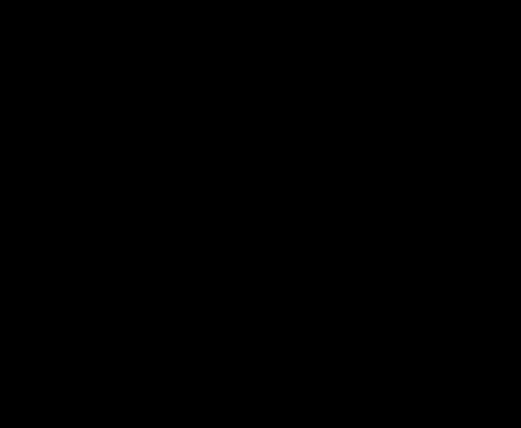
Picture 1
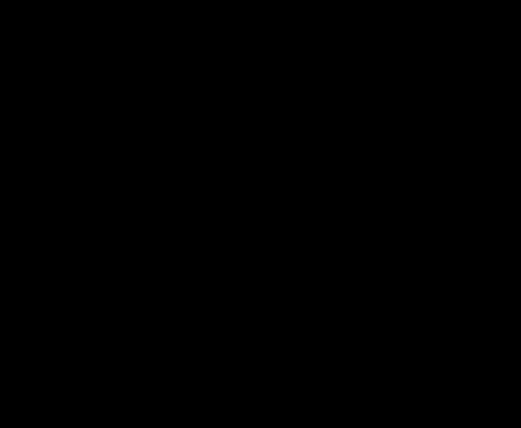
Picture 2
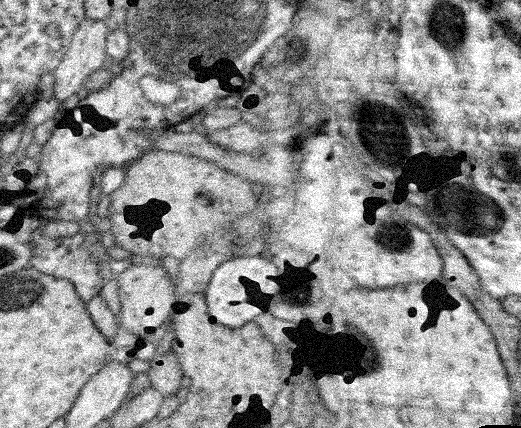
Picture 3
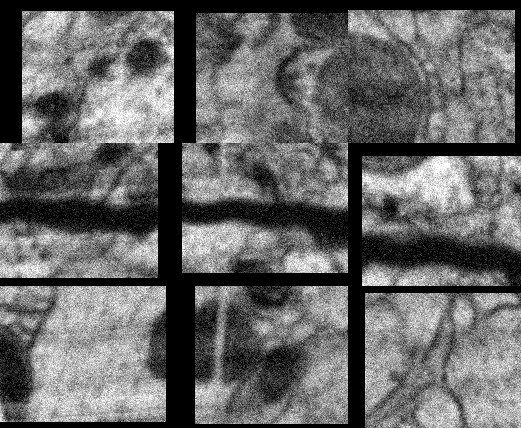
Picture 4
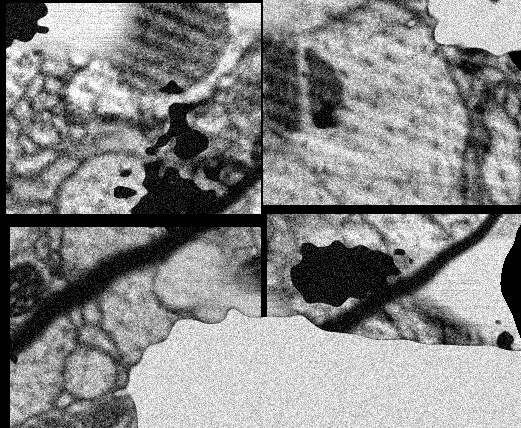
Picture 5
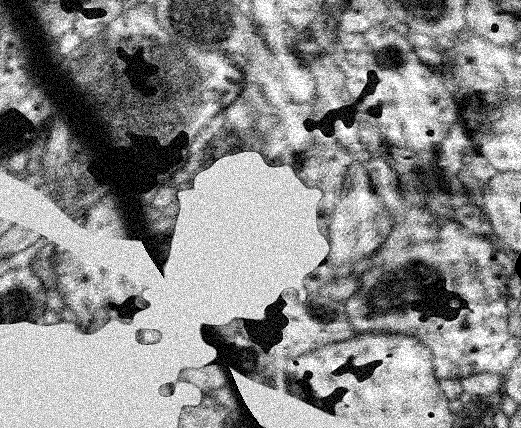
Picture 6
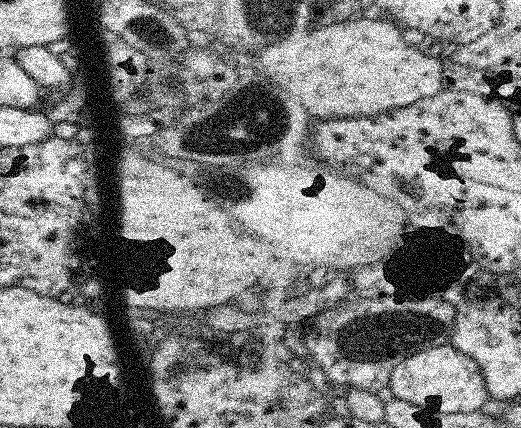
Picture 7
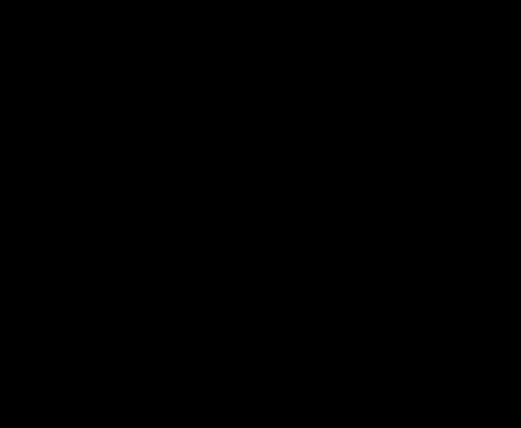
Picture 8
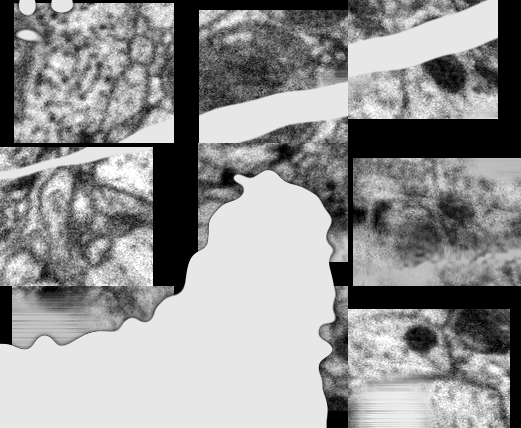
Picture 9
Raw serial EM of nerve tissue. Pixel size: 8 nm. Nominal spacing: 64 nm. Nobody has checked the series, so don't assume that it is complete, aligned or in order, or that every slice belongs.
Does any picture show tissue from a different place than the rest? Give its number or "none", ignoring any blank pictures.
7

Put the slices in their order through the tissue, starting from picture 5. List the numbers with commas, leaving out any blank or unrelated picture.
5, 6, 4, 9, 3

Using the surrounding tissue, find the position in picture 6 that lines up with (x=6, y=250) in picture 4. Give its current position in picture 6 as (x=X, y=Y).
(x=481, y=318)

